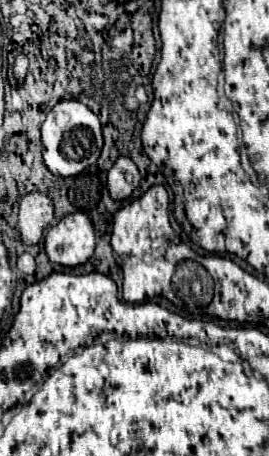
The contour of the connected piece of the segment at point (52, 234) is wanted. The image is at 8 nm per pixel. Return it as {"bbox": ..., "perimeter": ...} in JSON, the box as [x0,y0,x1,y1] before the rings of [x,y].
{"bbox":[45,211,95,265],"perimeter":[[[81,211],[63,217],[47,231],[45,251],[57,265],[83,265],[95,251],[95,227],[91,219]]]}

